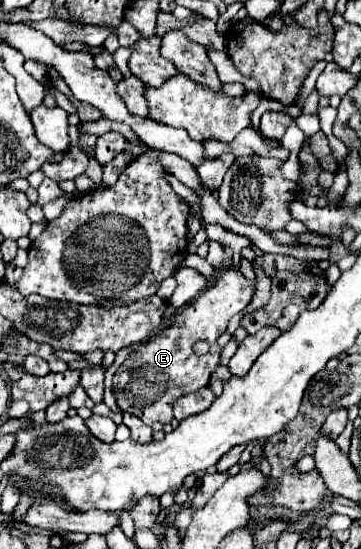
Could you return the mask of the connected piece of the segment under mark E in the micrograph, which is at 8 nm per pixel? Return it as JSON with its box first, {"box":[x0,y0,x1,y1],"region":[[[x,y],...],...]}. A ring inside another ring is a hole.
{"box":[114,268,254,426],"region":[[[228,268],[226,272],[218,274],[216,282],[206,290],[206,294],[200,294],[194,302],[186,304],[182,308],[182,314],[174,318],[174,324],[170,328],[160,330],[156,338],[144,342],[118,368],[118,372],[114,374],[118,406],[142,418],[142,422],[146,422],[148,426],[168,424],[174,418],[172,410],[178,398],[208,386],[210,376],[218,366],[222,354],[222,348],[218,346],[216,340],[220,334],[226,332],[230,318],[248,306],[252,296],[254,296],[254,286],[240,272]],[[202,340],[210,344],[210,352],[198,356],[194,352],[194,344]],[[122,374],[126,374],[126,382],[124,388],[118,388],[122,382]]]}

